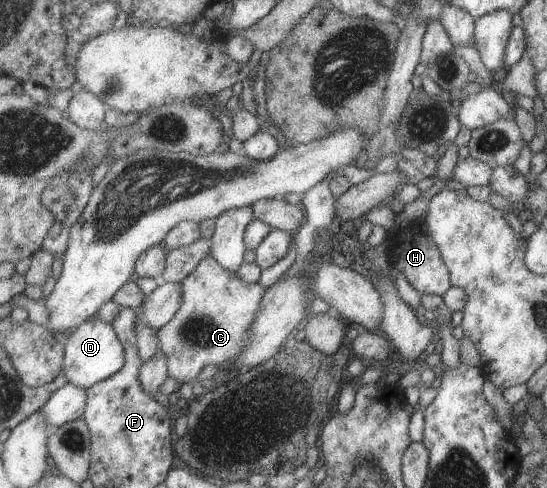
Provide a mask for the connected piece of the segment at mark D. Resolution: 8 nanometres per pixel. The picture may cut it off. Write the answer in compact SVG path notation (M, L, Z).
M95 317L77 325L63 346L62 372L70 384L86 390L97 382L111 377L123 367L124 351L111 324Z

